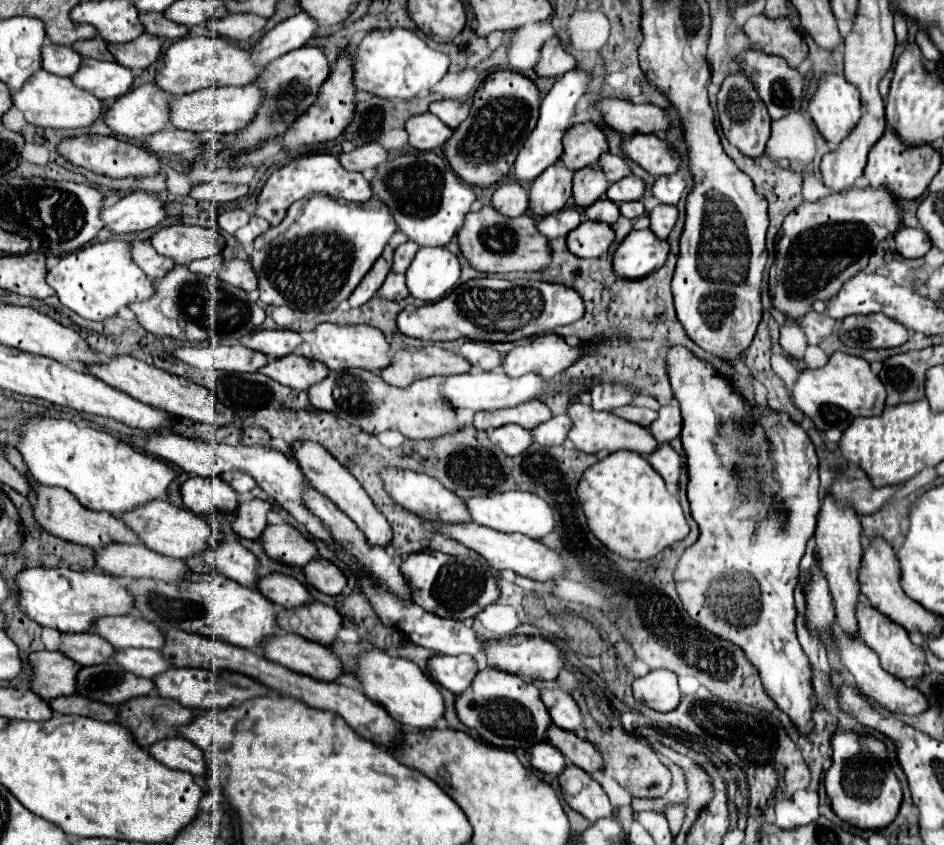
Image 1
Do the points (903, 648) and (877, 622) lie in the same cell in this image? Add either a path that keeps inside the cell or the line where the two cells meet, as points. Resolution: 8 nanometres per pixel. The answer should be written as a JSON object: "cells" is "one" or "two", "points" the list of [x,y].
{"cells":"one","points":[[893,643],[873,633]]}

